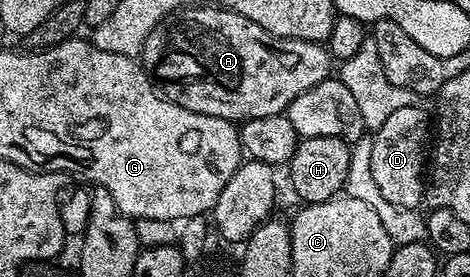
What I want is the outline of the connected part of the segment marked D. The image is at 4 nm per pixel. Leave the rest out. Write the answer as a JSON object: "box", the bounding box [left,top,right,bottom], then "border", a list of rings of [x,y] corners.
{"box":[371,104,429,207],"border":[[[416,104],[409,108],[401,108],[381,124],[379,130],[374,131],[371,138],[371,171],[381,190],[381,196],[389,200],[389,204],[401,204],[402,206],[418,207],[425,198],[425,155],[429,150],[429,114]]]}

